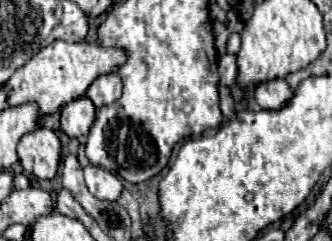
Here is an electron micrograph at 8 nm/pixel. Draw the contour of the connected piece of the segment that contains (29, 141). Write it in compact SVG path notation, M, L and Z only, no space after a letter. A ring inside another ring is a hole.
M36 128L18 142L18 158L24 172L36 178L54 178L60 162L60 140L48 128Z

